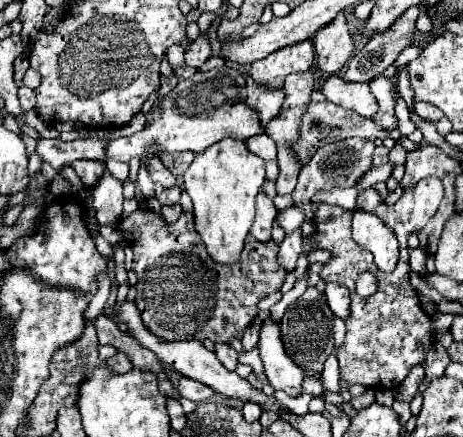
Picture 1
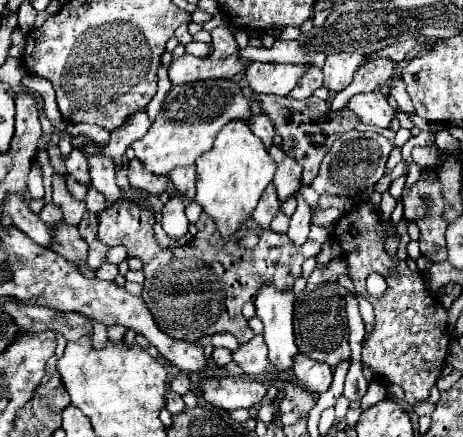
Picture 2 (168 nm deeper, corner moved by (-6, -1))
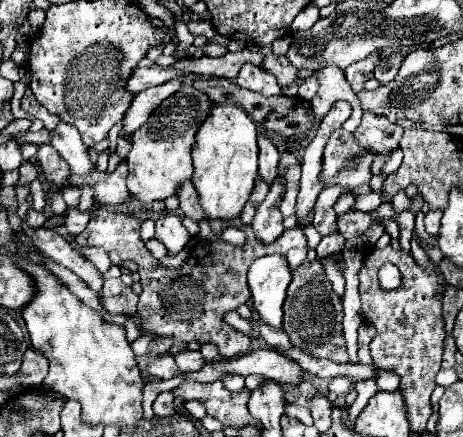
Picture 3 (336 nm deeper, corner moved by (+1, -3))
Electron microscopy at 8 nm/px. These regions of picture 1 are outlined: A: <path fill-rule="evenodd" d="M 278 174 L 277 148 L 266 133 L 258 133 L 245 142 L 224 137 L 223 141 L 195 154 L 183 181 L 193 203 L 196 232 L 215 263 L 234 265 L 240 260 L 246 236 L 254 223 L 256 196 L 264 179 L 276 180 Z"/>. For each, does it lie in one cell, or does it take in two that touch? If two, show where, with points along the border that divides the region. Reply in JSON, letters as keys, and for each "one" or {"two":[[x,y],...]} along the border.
{"A":{"two":[[245,142],[245,146],[264,161],[264,174],[266,177]]}}

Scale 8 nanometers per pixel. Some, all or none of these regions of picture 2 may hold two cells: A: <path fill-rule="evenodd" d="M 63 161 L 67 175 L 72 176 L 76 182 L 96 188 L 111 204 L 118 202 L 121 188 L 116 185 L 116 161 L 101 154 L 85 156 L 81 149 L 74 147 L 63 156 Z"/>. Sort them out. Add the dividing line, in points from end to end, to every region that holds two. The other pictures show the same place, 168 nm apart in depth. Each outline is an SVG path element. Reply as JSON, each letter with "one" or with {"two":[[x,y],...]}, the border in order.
{"A":{"two":[[86,156],[85,163],[91,184]]}}

